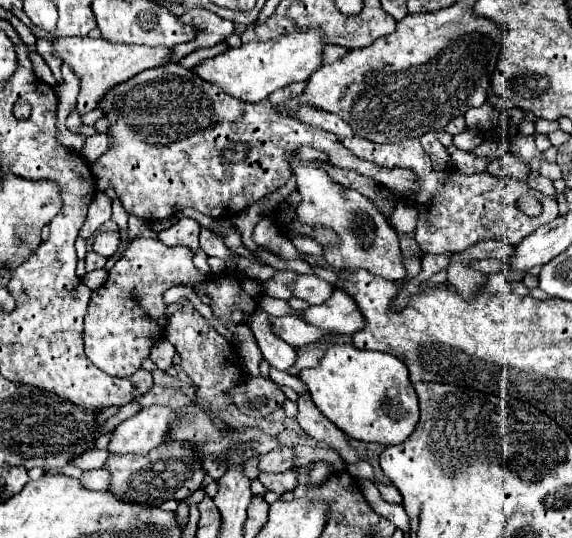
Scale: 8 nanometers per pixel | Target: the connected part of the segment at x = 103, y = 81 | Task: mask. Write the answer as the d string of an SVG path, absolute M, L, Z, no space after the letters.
M77 36L77 38L57 38L53 40L53 56L57 56L63 64L69 64L73 68L73 74L81 80L81 90L77 98L77 112L79 116L87 114L89 110L97 108L101 98L111 90L113 86L127 82L135 74L159 66L165 58L169 58L171 48L165 46L135 46L135 44L115 44L101 38L89 38L89 36Z

